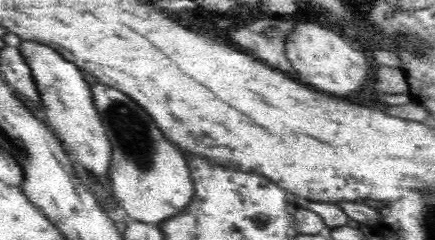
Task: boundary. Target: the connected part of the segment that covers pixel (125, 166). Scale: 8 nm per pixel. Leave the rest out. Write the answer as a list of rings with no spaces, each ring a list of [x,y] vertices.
[[[104,83],[91,86],[94,104],[112,148],[108,185],[114,200],[129,217],[146,224],[161,224],[179,215],[193,197],[195,184],[188,161],[176,145],[165,139],[153,118],[125,93]]]

